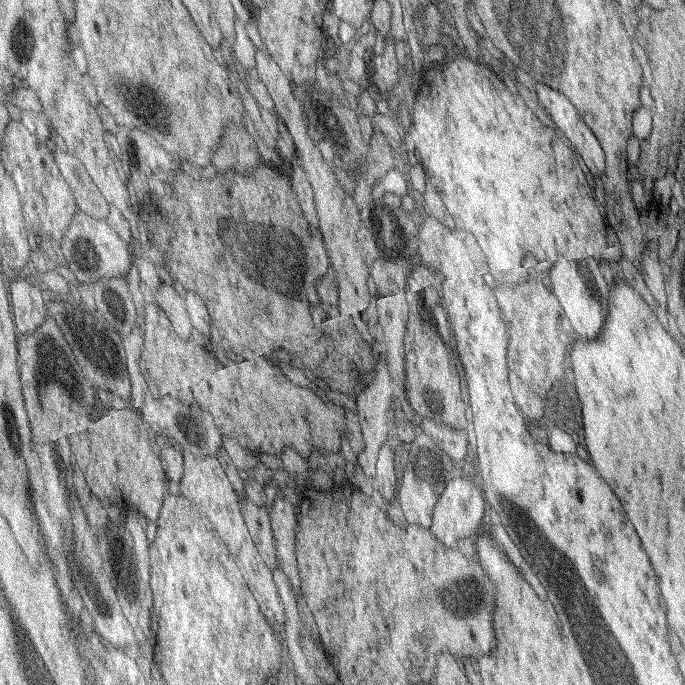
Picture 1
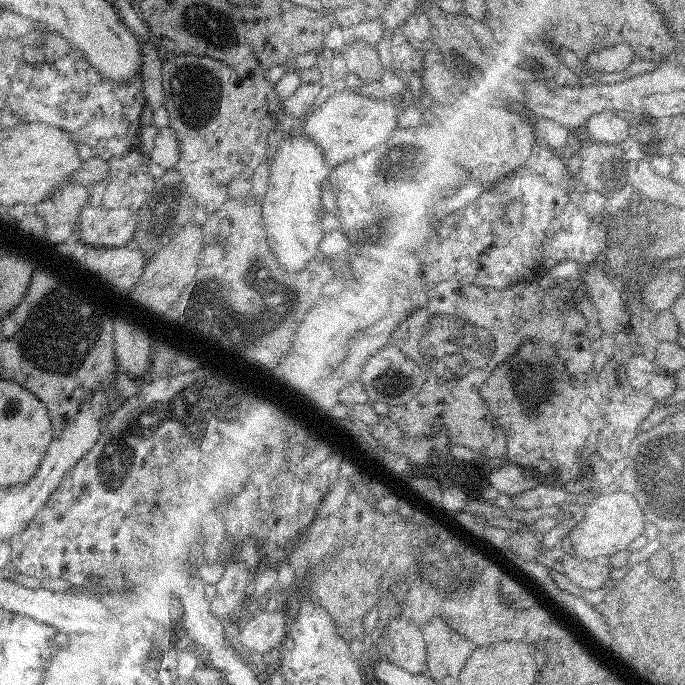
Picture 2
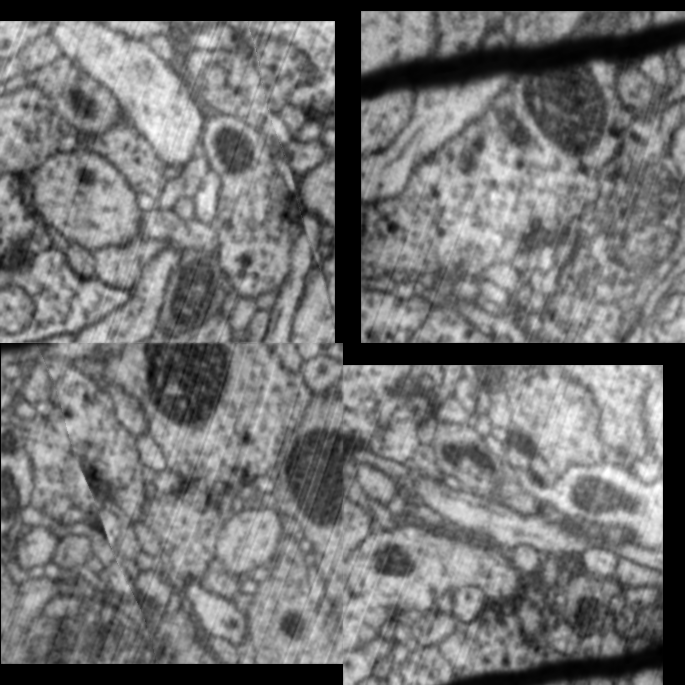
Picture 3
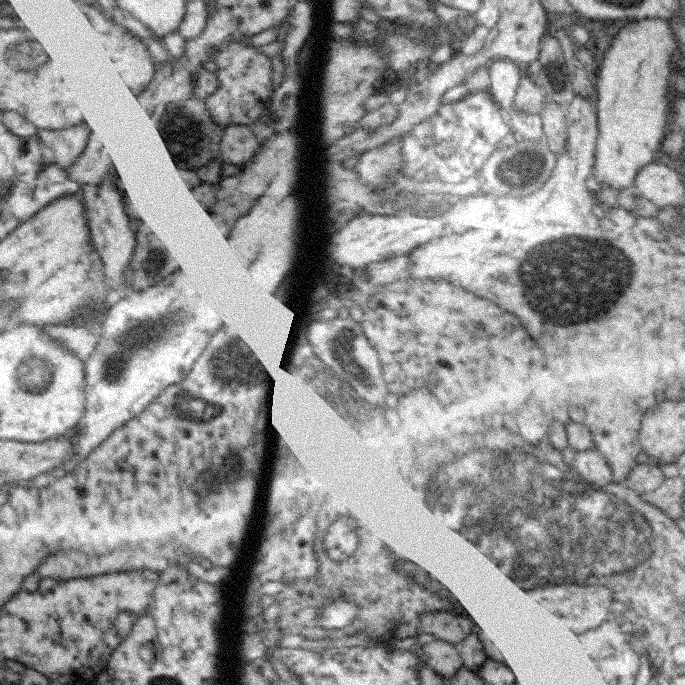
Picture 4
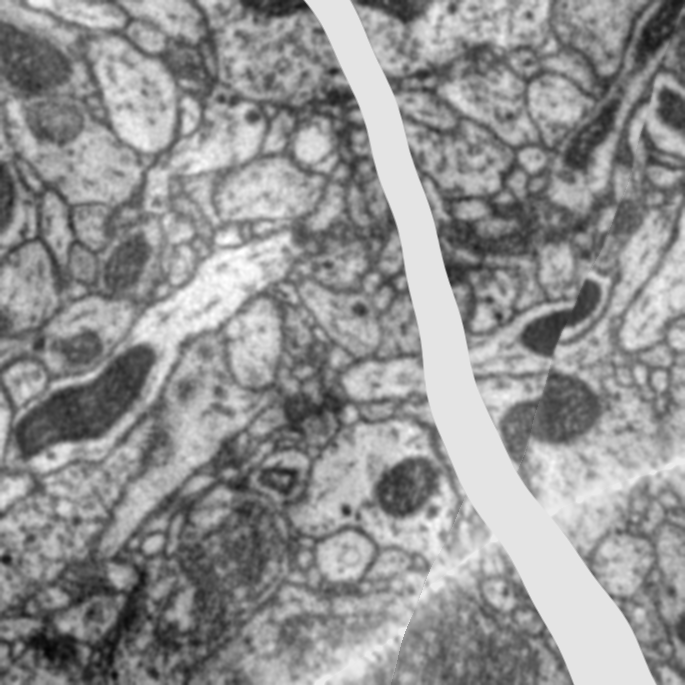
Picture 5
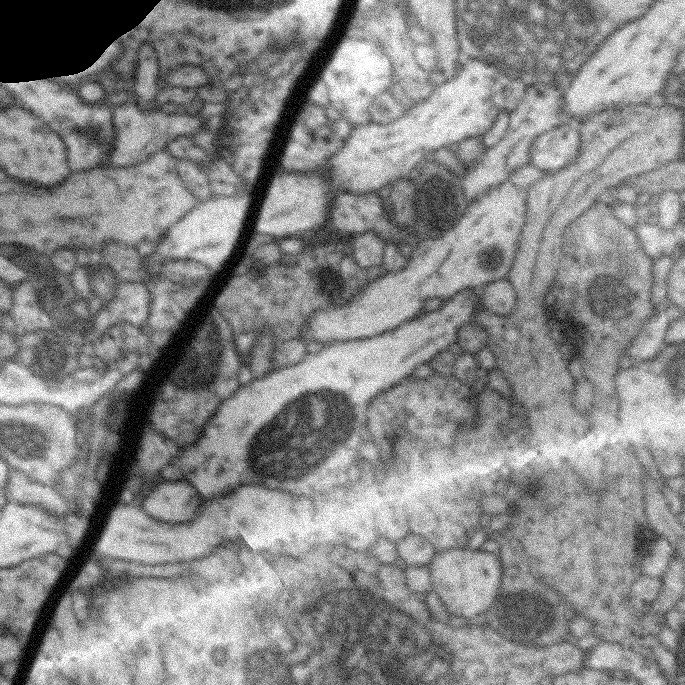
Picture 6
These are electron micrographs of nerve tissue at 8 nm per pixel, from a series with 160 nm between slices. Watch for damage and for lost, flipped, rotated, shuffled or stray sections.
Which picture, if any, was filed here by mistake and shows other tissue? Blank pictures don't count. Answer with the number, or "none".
1

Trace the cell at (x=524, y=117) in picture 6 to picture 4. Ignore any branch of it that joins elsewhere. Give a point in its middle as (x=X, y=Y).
(x=593, y=284)

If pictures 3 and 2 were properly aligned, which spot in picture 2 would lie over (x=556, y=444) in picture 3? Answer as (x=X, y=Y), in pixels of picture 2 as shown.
(x=569, y=10)

